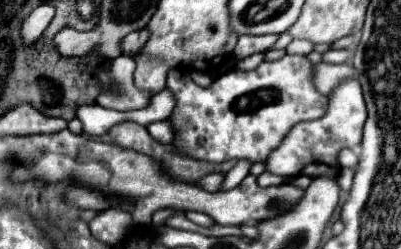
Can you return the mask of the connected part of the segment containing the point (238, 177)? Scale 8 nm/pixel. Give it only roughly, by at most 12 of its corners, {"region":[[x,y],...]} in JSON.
{"region":[[237,162],[225,174],[221,190],[239,186],[251,162]]}

